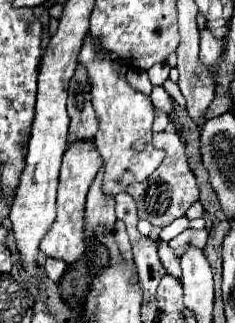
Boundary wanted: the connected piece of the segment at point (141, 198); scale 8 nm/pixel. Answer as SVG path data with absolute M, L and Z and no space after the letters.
M166 129L162 133L154 133L152 143L156 149L162 149L166 153L162 165L142 183L138 185L130 185L128 193L134 197L136 205L138 205L138 215L140 219L150 221L154 227L166 227L170 225L174 219L182 217L188 207L192 203L198 201L198 185L196 185L196 177L192 173L192 169L188 167L188 159L184 153L184 143L180 141L178 133L172 129Z

